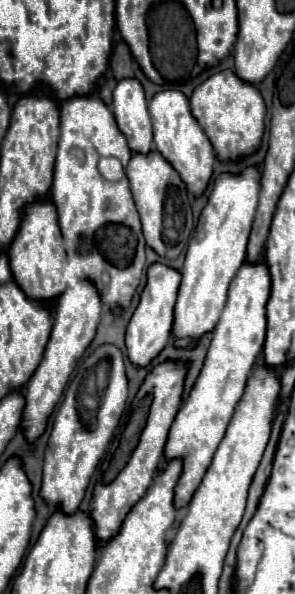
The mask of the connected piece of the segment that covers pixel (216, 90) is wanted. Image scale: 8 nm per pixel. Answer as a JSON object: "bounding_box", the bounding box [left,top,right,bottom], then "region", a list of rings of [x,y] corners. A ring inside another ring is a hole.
{"bounding_box":[191,70,265,160],"region":[[[221,70],[201,82],[191,96],[191,112],[211,140],[219,160],[237,160],[243,154],[253,154],[263,136],[265,102],[259,90],[241,80],[235,70]]]}

